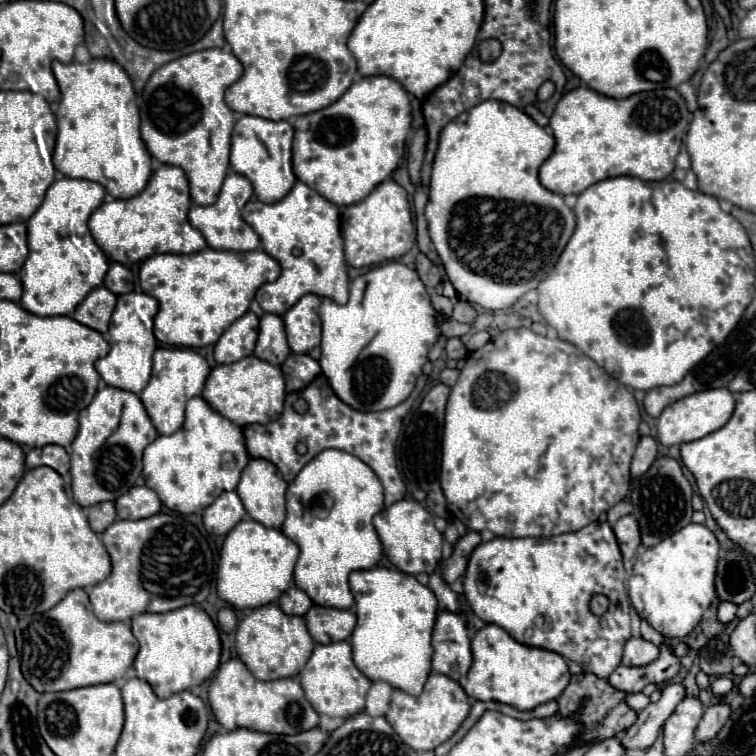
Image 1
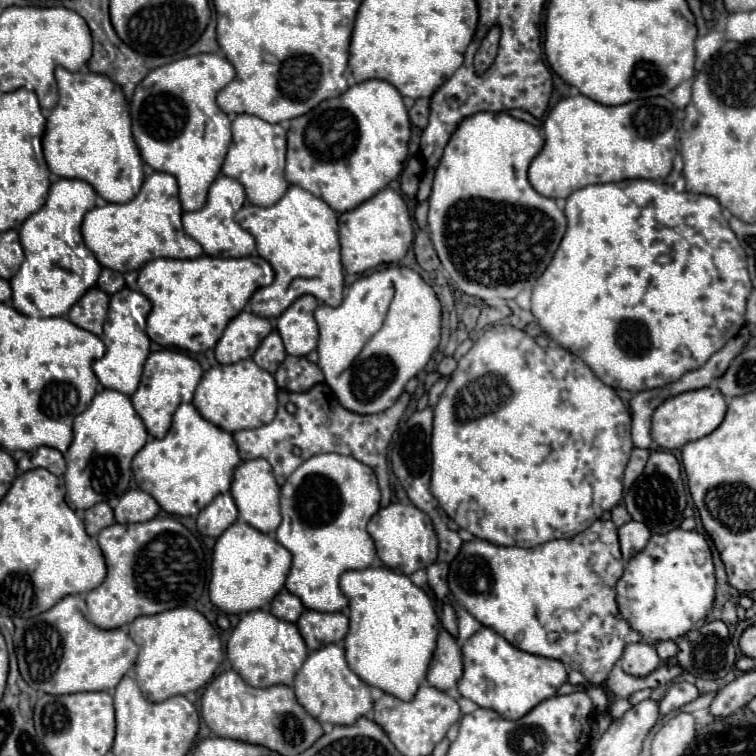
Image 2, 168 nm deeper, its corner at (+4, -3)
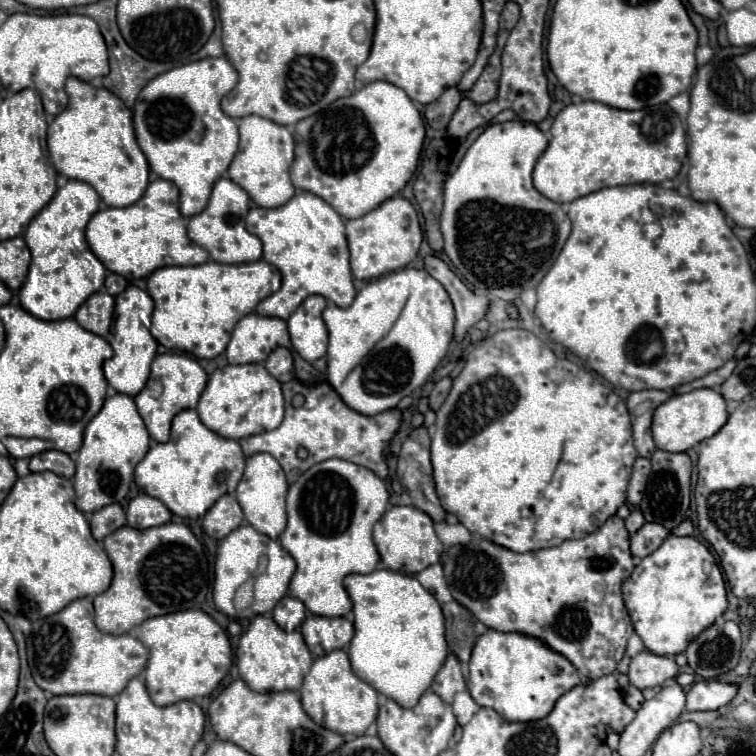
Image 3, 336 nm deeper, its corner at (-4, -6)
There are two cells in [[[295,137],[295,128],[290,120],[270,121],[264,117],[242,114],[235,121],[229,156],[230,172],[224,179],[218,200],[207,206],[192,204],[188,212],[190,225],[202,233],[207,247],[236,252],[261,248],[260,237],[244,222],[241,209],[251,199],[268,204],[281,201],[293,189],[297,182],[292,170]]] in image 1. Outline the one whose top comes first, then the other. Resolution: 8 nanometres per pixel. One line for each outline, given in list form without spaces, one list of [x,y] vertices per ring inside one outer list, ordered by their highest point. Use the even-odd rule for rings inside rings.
[[[242,114],[235,121],[231,136],[229,170],[238,173],[252,184],[254,199],[262,203],[281,201],[297,182],[292,170],[292,146],[296,132],[292,121],[270,121],[264,117]]]
[[[230,171],[224,179],[216,203],[207,206],[192,204],[188,212],[188,221],[194,229],[202,233],[207,247],[211,249],[236,252],[254,251],[254,249],[261,248],[260,237],[248,223],[244,222],[241,215],[241,209],[251,199],[254,199],[254,194],[249,179]]]

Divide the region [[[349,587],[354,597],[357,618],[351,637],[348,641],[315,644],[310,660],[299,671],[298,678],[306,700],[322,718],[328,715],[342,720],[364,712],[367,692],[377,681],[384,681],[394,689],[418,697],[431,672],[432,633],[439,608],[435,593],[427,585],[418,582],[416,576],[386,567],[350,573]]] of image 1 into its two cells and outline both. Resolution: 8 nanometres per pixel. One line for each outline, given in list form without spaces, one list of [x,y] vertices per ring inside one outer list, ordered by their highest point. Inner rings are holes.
[[[386,567],[350,573],[349,587],[357,618],[348,640],[354,664],[370,681],[384,681],[418,697],[431,672],[432,633],[439,608],[435,593],[418,582],[416,576]]]
[[[347,640],[328,644],[315,644],[310,660],[299,671],[299,682],[306,700],[322,718],[350,718],[364,712],[366,695],[373,681],[354,664],[351,643]]]

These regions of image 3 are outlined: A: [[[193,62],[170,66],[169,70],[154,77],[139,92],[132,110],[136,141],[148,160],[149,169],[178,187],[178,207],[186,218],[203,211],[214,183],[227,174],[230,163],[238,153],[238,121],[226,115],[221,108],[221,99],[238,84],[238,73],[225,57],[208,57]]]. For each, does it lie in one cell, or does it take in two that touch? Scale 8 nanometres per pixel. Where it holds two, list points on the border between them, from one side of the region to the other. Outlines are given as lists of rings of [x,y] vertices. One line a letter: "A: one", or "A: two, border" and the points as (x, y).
A: one

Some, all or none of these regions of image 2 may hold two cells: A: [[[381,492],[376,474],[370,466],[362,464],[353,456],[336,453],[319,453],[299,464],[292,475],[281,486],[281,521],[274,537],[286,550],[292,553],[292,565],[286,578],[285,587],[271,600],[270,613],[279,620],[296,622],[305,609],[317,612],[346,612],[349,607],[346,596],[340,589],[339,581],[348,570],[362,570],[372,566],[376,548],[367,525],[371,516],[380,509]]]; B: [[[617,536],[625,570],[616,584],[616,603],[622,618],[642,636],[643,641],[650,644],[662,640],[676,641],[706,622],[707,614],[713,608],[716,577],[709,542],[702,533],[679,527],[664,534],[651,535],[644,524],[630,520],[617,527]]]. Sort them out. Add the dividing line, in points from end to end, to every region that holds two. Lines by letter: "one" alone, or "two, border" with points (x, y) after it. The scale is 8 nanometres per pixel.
A: two, border (284, 587), (292, 592), (305, 608)
B: two, border (651, 535), (646, 545), (626, 564)

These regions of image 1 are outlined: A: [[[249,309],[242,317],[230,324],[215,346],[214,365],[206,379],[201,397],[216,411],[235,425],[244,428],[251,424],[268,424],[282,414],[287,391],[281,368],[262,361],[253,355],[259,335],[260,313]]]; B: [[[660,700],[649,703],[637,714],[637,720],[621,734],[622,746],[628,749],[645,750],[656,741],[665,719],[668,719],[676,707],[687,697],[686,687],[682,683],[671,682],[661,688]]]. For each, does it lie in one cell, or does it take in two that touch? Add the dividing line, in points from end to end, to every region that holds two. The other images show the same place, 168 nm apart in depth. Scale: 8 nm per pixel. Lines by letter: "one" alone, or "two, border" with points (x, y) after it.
A: two, border (252, 354), (233, 362), (216, 364)
B: one

